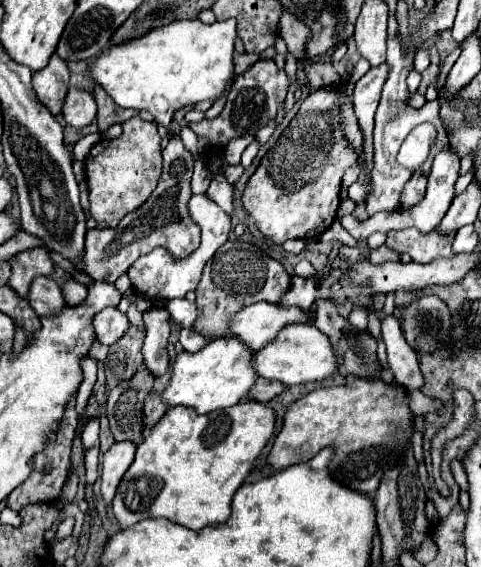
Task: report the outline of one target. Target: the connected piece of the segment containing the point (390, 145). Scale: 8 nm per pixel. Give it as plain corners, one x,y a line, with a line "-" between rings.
396,37
394,41
388,41
388,51
390,51
390,57
388,57
388,65
390,65
390,77
384,85
384,91
382,91
382,99
380,99
380,105
378,105
378,111
376,111
376,127
374,127
374,169
372,169
372,191
370,195
366,197
366,211
368,215
374,215
378,211
396,211
400,207
400,195
404,191
404,183
408,183
408,179
412,177
412,171
410,169
404,169
398,165
396,161
396,155
398,155
398,149
400,149
400,143
406,139
406,135
420,123
432,123
436,129
438,129
438,141
436,145
432,147
428,161
421,167
422,172
426,177
430,175
430,170
434,160
434,155
438,155
440,151
446,151
448,149
448,133
444,129
444,125
440,123
440,117
438,117
438,101
426,102
426,104
420,109
412,109
408,105
408,89
406,89
406,75
412,71
412,57
414,57
414,47
408,49
408,55
404,57
404,51
406,47
400,45
400,39

